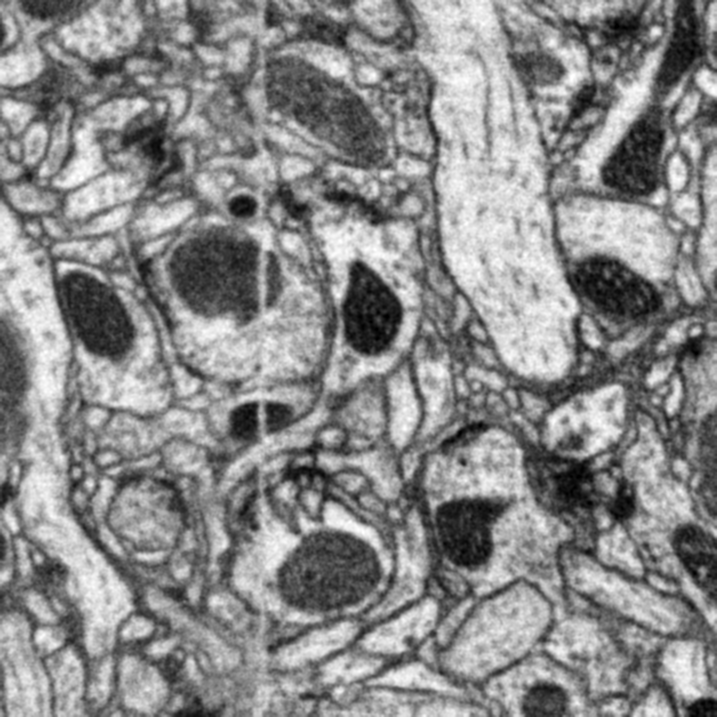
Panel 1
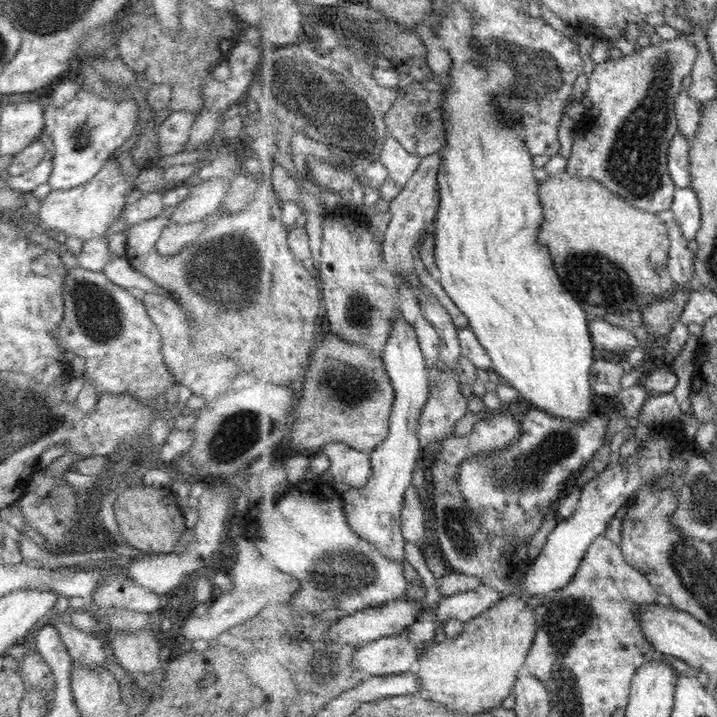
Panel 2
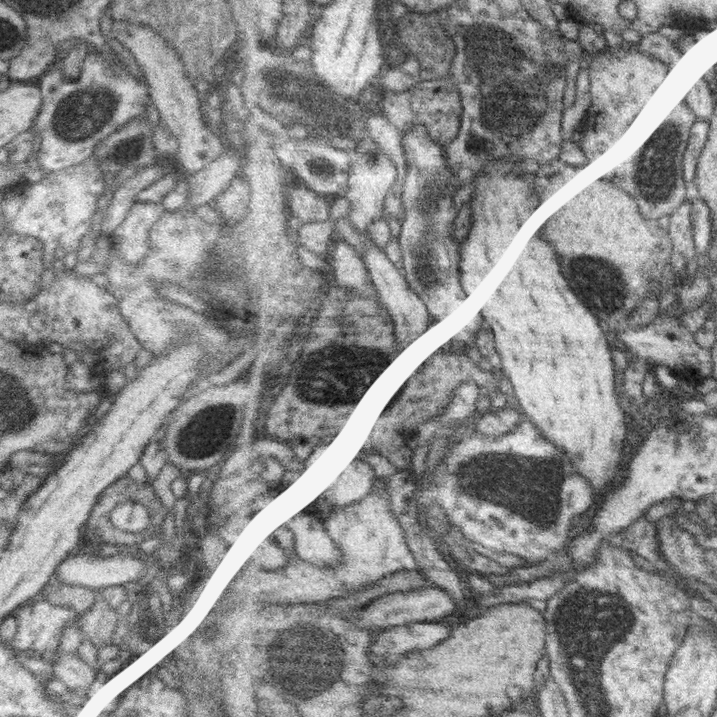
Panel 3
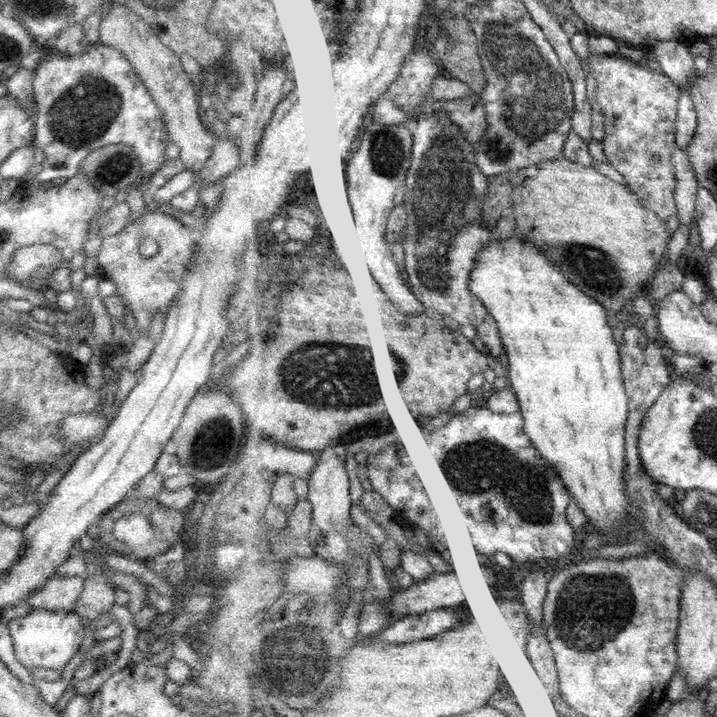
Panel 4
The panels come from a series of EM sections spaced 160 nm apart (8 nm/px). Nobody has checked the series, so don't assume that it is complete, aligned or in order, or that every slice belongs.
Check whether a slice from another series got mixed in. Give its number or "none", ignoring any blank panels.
none

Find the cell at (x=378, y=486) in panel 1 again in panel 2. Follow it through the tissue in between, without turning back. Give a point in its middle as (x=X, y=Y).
(x=415, y=526)

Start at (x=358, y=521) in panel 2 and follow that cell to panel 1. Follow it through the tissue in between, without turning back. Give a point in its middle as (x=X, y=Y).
(x=405, y=408)

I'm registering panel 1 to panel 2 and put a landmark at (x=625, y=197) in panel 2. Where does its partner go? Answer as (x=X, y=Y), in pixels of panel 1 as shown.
(x=629, y=198)

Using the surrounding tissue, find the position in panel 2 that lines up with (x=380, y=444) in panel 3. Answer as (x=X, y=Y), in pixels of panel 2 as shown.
(x=380, y=436)

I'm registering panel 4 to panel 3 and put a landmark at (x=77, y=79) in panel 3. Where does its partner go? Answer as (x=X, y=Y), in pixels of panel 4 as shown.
(x=74, y=90)

